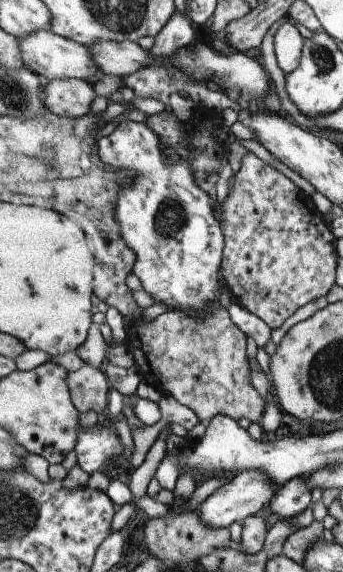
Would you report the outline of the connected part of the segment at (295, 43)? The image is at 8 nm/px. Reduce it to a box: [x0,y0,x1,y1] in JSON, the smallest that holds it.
[274,21,304,73]

